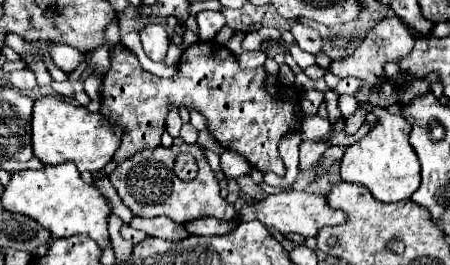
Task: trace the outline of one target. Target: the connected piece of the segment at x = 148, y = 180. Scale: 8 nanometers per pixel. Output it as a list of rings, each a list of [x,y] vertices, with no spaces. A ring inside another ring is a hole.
[[[174,138],[174,144],[170,148],[160,146],[156,150],[142,150],[138,154],[134,154],[132,158],[124,160],[110,174],[110,182],[116,188],[122,202],[134,212],[134,216],[146,216],[146,218],[168,216],[178,224],[186,224],[186,222],[192,222],[196,218],[206,218],[206,216],[216,216],[220,220],[236,218],[234,206],[228,204],[220,196],[218,180],[214,178],[214,172],[208,164],[206,156],[202,154],[202,148],[198,148],[198,144],[186,144],[182,138]],[[180,152],[190,152],[200,166],[198,176],[192,182],[182,182],[172,170],[174,158]]]

